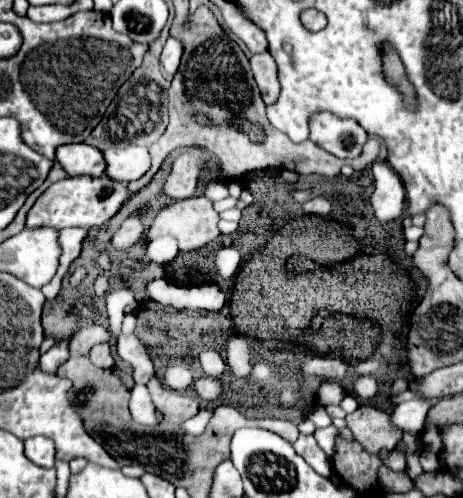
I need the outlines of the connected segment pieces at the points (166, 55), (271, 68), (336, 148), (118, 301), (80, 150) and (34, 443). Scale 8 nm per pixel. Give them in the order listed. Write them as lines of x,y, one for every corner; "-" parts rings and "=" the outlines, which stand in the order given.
168,37
166,45
162,49
162,55
160,55
160,63
162,63
164,71
174,75
180,65
180,57
182,57
182,43
176,41
174,37
=
270,53
262,55
252,55
250,57
250,67
254,73
254,81
262,93
264,103
274,103
280,95
280,81
278,81
278,69
=
316,113
310,125
310,139
342,159
360,155
368,139
368,133
354,119
338,119
332,113
=
130,285
122,287
117,291
110,291
106,295
106,309
108,309
108,331
112,333
112,337
116,339
120,335
120,325
122,325
122,317
124,317
124,309
126,305
134,303
134,291
=
86,143
76,145
64,145
56,149
56,161
62,165
62,169
68,175
92,175
100,177
106,169
102,153
=
42,435
24,441
24,455
38,467
54,467
54,441

